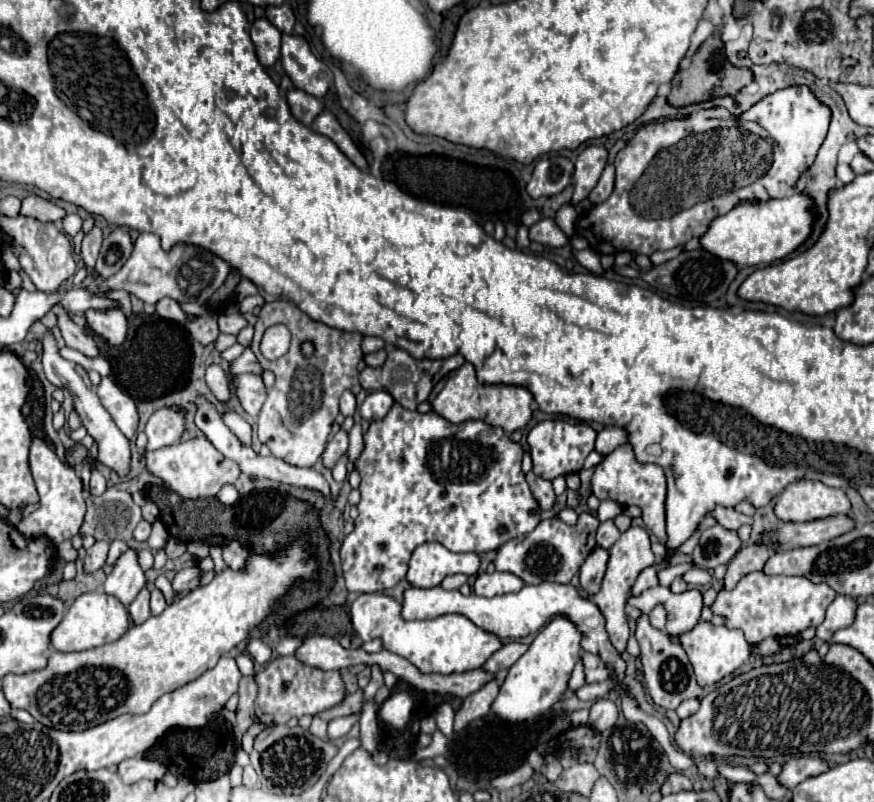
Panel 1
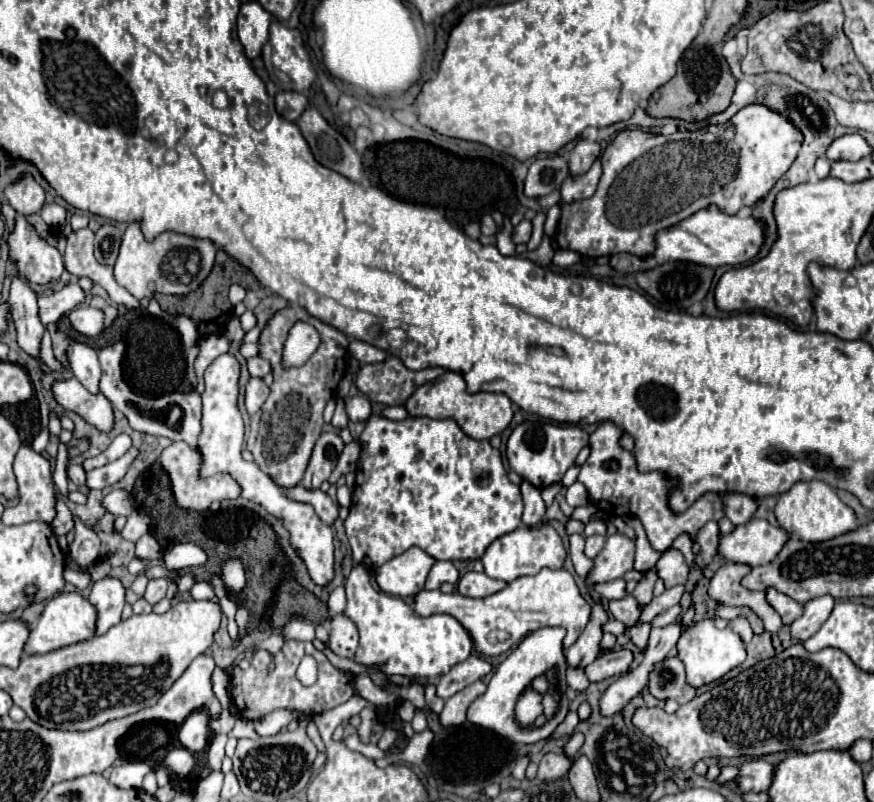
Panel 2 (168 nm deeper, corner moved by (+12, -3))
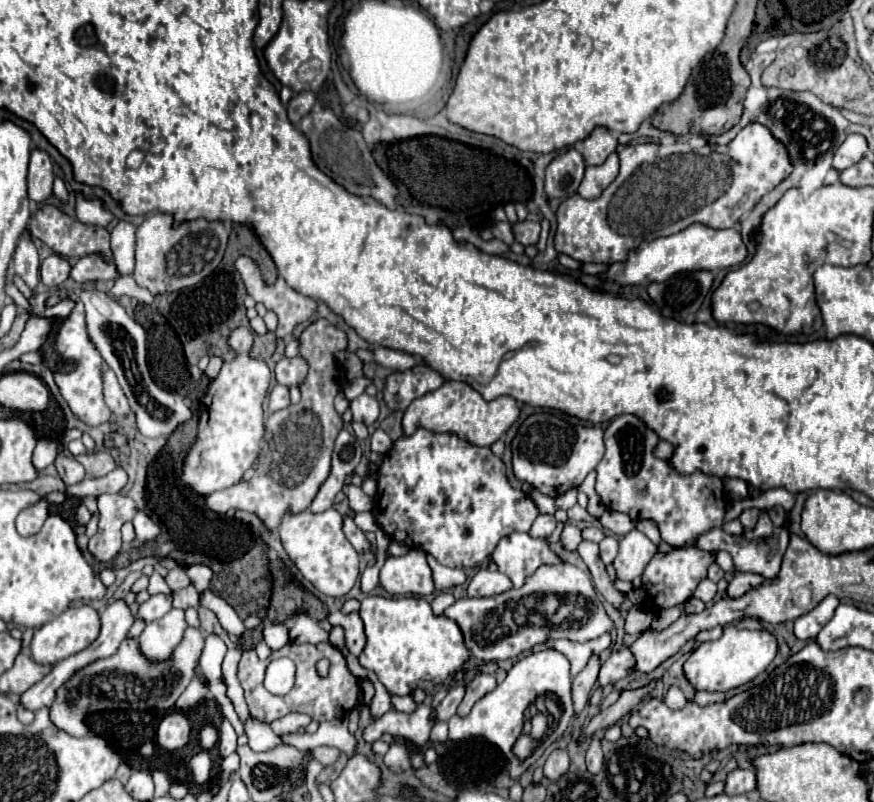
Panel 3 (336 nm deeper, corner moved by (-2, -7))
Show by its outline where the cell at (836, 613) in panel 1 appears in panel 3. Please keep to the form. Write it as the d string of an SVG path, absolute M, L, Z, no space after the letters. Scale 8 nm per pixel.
M828 595L824 597L810 613L798 617L794 621L794 635L802 641L814 639L818 635L818 631L822 629L822 625L826 625L826 621L830 621L830 617L834 615L834 609L838 607L838 597Z

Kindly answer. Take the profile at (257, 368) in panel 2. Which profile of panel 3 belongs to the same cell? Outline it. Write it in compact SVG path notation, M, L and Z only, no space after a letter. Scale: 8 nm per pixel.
M296 355L292 359L284 357L282 361L276 363L276 379L278 379L278 383L282 383L286 387L304 383L306 375L308 375L308 363L300 355Z

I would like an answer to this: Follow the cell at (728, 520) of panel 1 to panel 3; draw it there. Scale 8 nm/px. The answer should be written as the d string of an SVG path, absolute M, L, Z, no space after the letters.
M636 415L614 417L604 431L606 453L596 467L596 491L598 491L606 509L626 513L626 515L634 517L634 521L652 519L652 521L658 523L662 539L668 545L682 547L684 543L688 543L694 537L706 533L708 529L722 527L724 511L726 511L726 493L724 493L724 485L722 485L720 477L706 475L702 471L694 471L692 475L680 475L674 467L670 467L668 461L658 459L654 455L654 449L656 449L658 441L660 441L660 437Z

